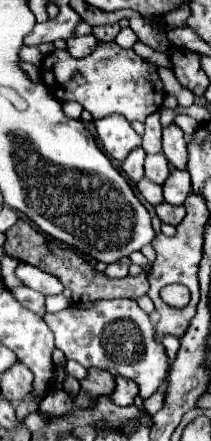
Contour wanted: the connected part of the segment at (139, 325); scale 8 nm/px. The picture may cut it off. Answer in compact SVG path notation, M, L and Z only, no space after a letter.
M97 300L91 304L71 304L69 308L57 312L57 314L45 314L47 326L55 334L55 348L59 348L67 360L75 360L81 366L89 368L105 368L111 374L121 374L123 378L131 378L139 390L141 398L147 400L151 394L159 390L159 386L165 382L167 372L169 372L169 358L165 354L165 348L161 342L155 338L155 326L149 320L149 314L145 314L137 302L133 300Z

